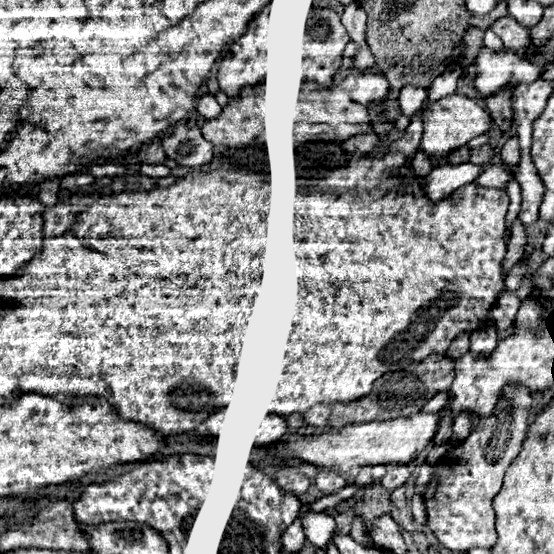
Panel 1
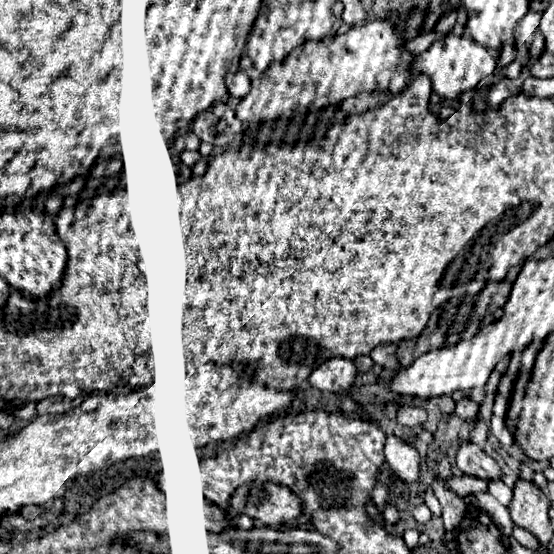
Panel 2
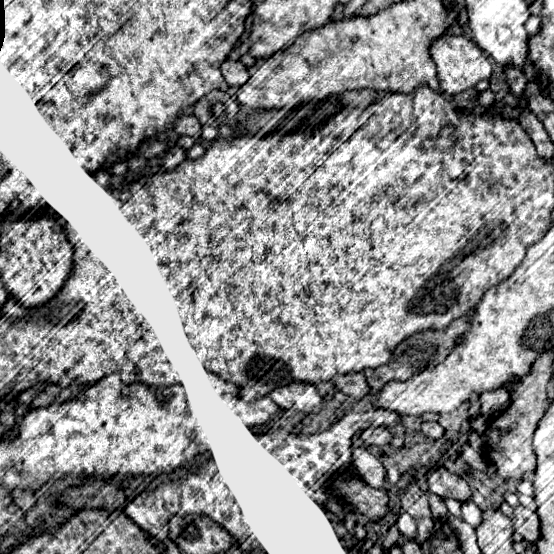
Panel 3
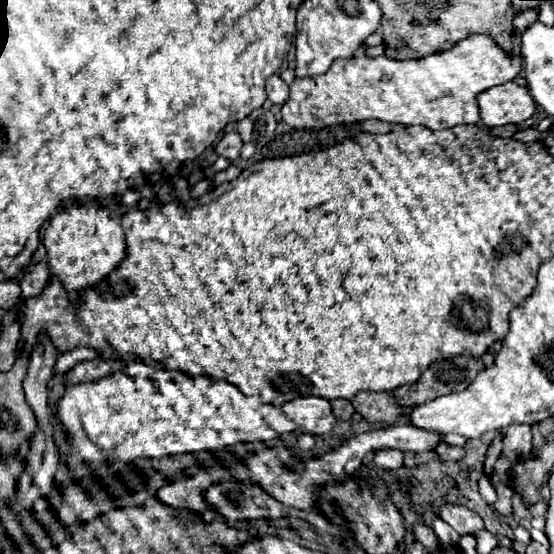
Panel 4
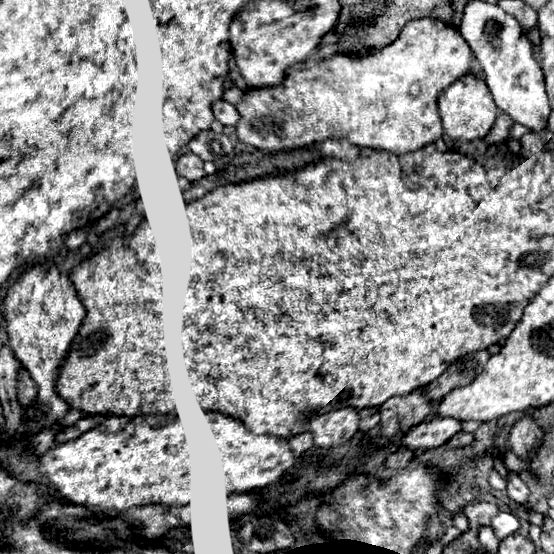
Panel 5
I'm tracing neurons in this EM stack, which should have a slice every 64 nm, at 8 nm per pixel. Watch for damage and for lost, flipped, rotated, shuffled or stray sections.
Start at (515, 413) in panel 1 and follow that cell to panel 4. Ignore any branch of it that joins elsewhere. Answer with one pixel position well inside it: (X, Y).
(527, 477)

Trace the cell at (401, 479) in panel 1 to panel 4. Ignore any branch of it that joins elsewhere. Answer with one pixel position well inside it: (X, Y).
(448, 452)

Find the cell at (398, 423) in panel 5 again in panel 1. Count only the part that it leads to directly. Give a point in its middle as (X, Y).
(318, 416)

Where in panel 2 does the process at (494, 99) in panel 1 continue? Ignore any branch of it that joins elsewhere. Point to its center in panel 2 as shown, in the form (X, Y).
(534, 42)

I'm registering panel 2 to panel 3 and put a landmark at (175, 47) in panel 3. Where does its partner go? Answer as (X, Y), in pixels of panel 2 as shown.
(171, 59)

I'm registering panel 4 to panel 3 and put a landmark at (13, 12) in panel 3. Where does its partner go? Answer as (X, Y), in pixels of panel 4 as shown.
(65, 20)

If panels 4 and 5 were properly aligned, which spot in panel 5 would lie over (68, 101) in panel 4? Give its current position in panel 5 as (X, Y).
(4, 154)

